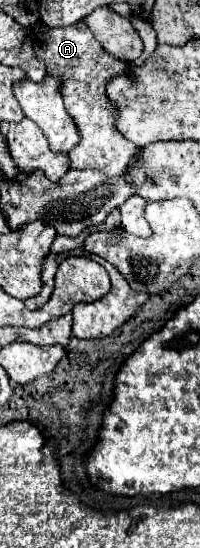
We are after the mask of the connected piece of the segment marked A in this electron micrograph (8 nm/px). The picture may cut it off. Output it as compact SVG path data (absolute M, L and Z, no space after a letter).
M83 20L65 26L65 28L49 28L43 36L39 36L37 44L37 58L47 66L49 76L59 76L63 80L63 100L67 112L73 116L81 142L77 148L69 152L71 168L87 170L87 168L103 168L107 176L119 176L127 170L131 160L137 156L139 148L129 142L119 130L115 128L117 110L111 106L105 86L115 76L125 76L131 70L127 60L111 56L91 34L91 30L83 24Z

